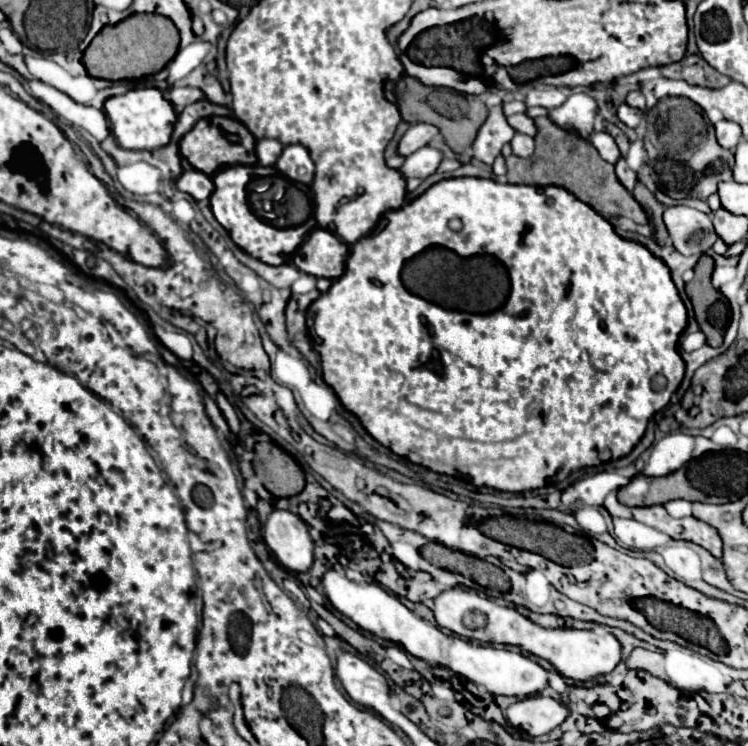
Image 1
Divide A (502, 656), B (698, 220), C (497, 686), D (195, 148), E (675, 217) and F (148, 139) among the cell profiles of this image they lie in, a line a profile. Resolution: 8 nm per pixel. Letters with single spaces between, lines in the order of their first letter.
A C
B E
D
F

